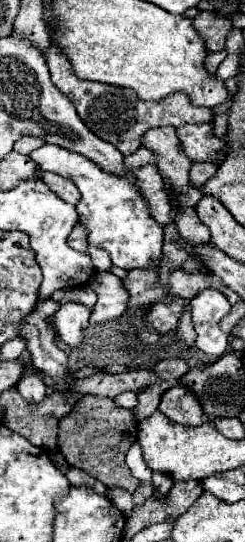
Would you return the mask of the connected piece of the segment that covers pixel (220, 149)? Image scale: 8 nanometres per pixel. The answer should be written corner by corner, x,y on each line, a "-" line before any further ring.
200,123
200,125
184,125
178,127
178,139
180,139
180,151
192,161
192,163
210,163
210,161
222,161
224,159
224,147
226,143
212,133
212,123

